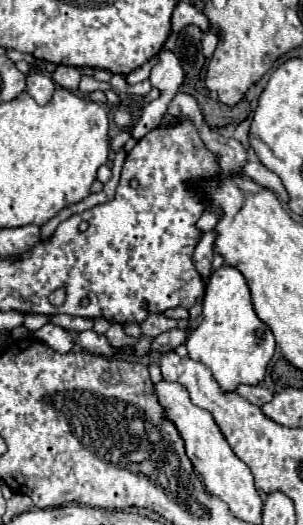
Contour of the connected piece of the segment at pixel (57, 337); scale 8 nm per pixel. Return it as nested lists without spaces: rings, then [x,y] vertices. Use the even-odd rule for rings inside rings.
[[[54,324],[42,326],[38,332],[34,332],[34,338],[42,340],[46,346],[54,348],[56,352],[70,352],[74,347],[72,336],[64,328]]]

